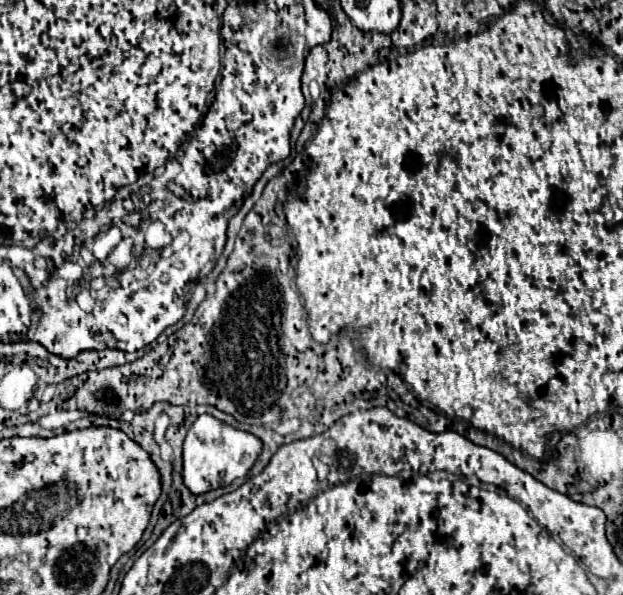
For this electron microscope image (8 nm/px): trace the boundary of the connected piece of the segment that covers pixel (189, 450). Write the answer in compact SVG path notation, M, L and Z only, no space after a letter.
M202 414L196 418L184 440L184 468L182 468L184 484L196 496L216 490L220 486L228 486L236 478L244 478L248 474L260 452L262 452L260 438L242 430L234 430L232 426L222 426L212 416Z

